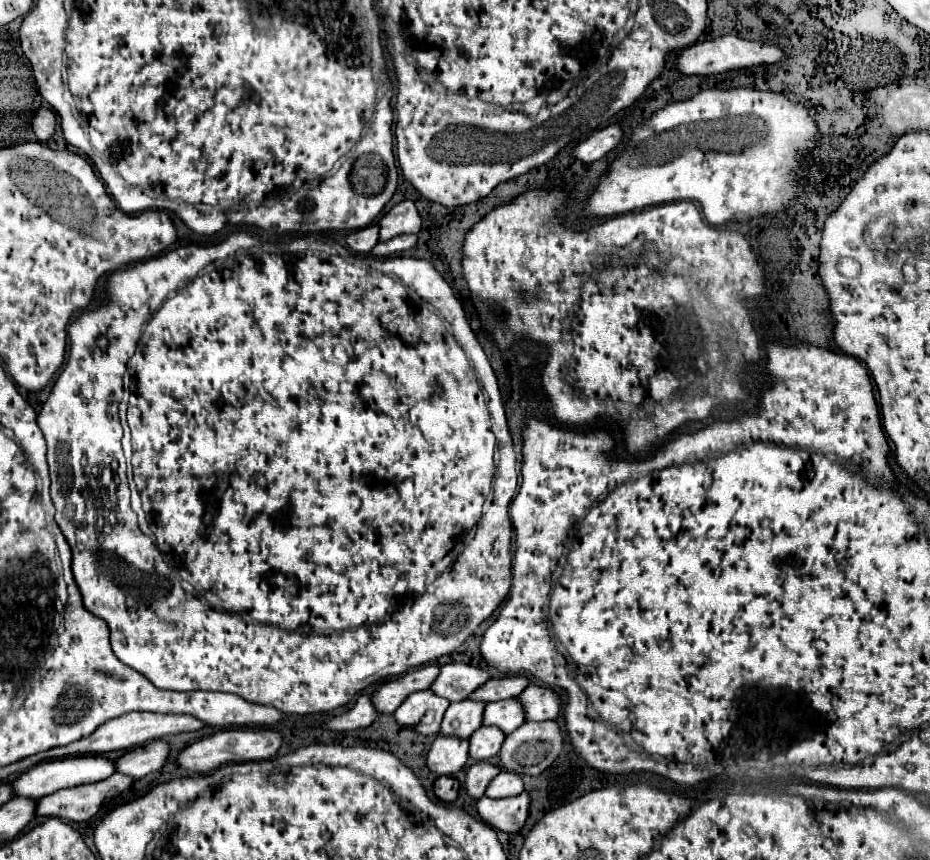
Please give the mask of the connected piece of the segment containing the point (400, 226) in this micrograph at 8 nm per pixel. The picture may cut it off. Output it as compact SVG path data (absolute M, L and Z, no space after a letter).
M403 200L395 204L381 220L379 220L379 242L395 238L399 234L417 234L421 230L421 216L411 200Z

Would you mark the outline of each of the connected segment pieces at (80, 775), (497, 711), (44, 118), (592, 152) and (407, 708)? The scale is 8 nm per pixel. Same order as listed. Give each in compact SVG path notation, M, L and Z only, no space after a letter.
M69 756L69 758L61 758L61 760L49 760L49 762L41 762L33 768L29 768L27 772L23 772L17 780L11 782L11 788L15 792L15 796L25 796L31 800L43 798L47 794L53 794L55 790L63 790L63 788L51 788L51 786L81 786L81 784L91 784L91 782L99 782L103 778L109 778L115 772L115 766L111 760L101 758L101 756Z
M517 698L489 702L485 706L485 714L483 714L485 726L497 726L505 734L511 734L523 722L525 722L525 714L523 714L523 708L517 702Z
M39 108L39 110L35 112L35 116L33 116L31 128L33 128L37 140L47 142L47 140L53 136L53 132L55 132L55 124L57 124L55 114L53 114L49 108Z
M611 124L607 128L593 132L583 142L579 142L571 150L571 154L583 162L593 162L593 160L599 160L601 156L605 156L607 152L611 152L619 144L621 138L623 138L623 130L617 124Z
M421 690L405 698L395 710L395 720L399 726L413 728L419 734L437 734L447 706L449 700L435 696L431 690Z

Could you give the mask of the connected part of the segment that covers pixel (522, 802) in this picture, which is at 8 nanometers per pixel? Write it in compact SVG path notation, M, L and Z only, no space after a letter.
M523 792L519 796L493 800L487 796L481 796L477 800L477 812L485 824L489 824L495 830L515 834L523 828L529 812L529 794Z

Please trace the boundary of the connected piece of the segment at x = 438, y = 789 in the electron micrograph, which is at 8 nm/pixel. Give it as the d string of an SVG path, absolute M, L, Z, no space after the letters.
M441 776L435 780L433 784L433 792L439 800L443 802L453 802L457 798L457 790L459 790L459 782L451 776Z

